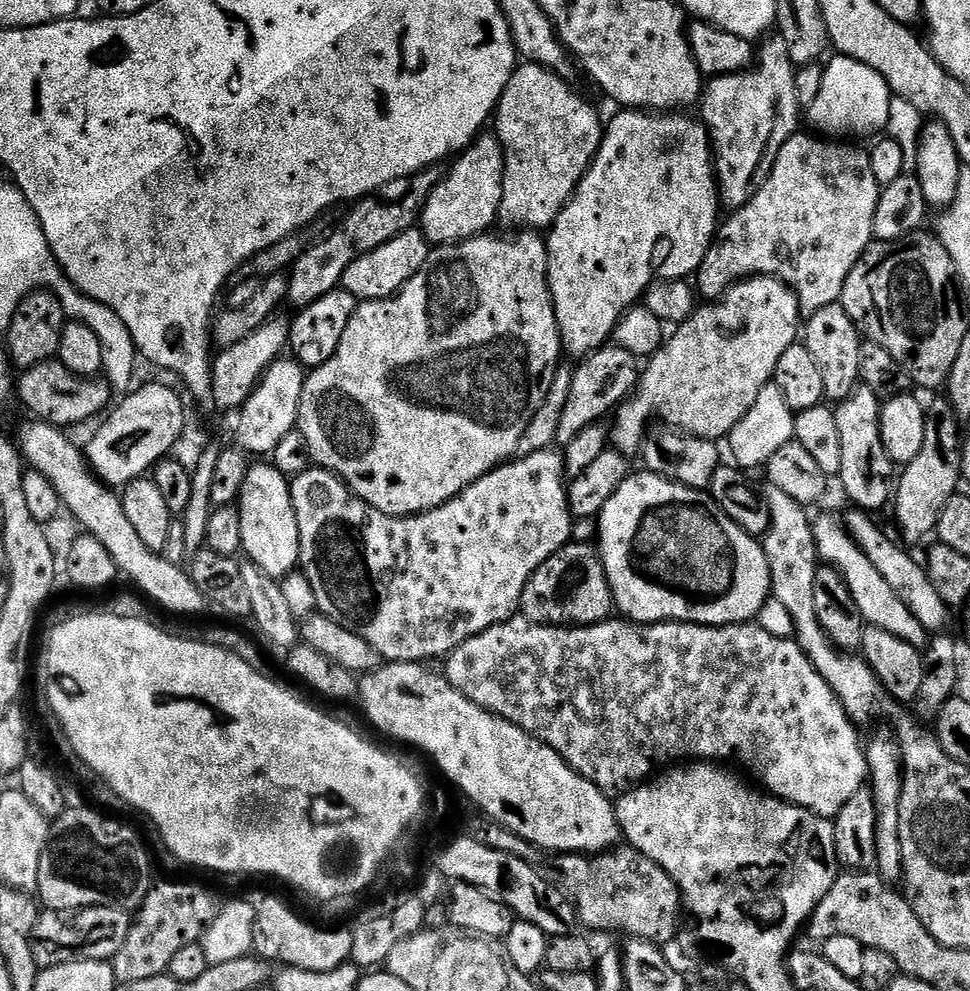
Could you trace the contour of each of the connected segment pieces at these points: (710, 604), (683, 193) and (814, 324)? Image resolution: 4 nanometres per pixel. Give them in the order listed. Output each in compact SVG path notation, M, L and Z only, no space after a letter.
M647 470L629 475L627 480L614 490L614 498L606 502L598 517L598 551L600 560L604 563L608 585L612 591L612 602L615 611L621 617L641 626L645 624L663 624L675 622L678 624L706 624L723 626L726 624L747 624L759 617L762 606L770 599L772 583L770 582L770 566L766 566L766 554L763 543L757 537L751 536L742 526L738 526L722 509L720 509L707 491L687 488L667 480L664 476L656 476Z
M620 110L609 124L607 121L602 132L600 148L592 160L591 167L588 167L586 174L580 179L580 185L572 193L567 206L560 211L551 228L547 229L548 289L552 295L552 305L560 327L560 342L567 355L569 352L570 355L576 356L575 358L583 358L592 355L596 349L605 347L613 339L618 321L647 293L649 286L657 281L683 280L691 277L698 270L702 258L706 258L706 250L712 245L718 232L722 205L708 130L695 115L688 115L692 114L649 114L644 110Z
M843 304L822 306L822 310L811 313L802 328L802 343L810 350L818 371L822 373L822 390L828 402L845 400L860 384L860 345L862 333L846 314Z

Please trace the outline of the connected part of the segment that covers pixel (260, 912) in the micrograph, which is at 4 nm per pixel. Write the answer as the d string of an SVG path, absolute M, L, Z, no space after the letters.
M264 900L256 908L254 922L255 955L259 959L275 962L285 968L325 972L349 963L352 959L352 933L335 932L332 928L315 928L296 912L291 912L280 900Z

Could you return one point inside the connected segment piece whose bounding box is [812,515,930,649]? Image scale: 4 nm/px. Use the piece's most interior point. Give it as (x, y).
(881, 608)

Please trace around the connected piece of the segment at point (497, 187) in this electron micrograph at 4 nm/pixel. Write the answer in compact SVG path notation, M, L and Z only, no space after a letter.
M481 134L473 140L469 148L464 149L451 161L452 169L445 171L440 185L430 194L423 212L420 214L418 227L428 240L429 245L460 244L475 236L483 236L492 223L497 223L502 202L502 182L504 181L504 148L492 134Z

